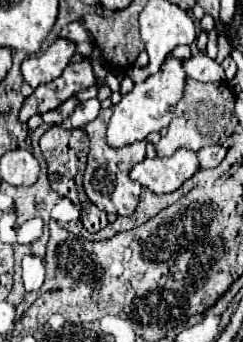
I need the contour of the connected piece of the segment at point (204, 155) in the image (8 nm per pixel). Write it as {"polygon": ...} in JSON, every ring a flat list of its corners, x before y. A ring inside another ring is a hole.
{"polygon":[[222,145,202,147,198,151,198,161,200,161,202,169,214,169,214,167,218,167,224,157,226,157,226,149]]}

